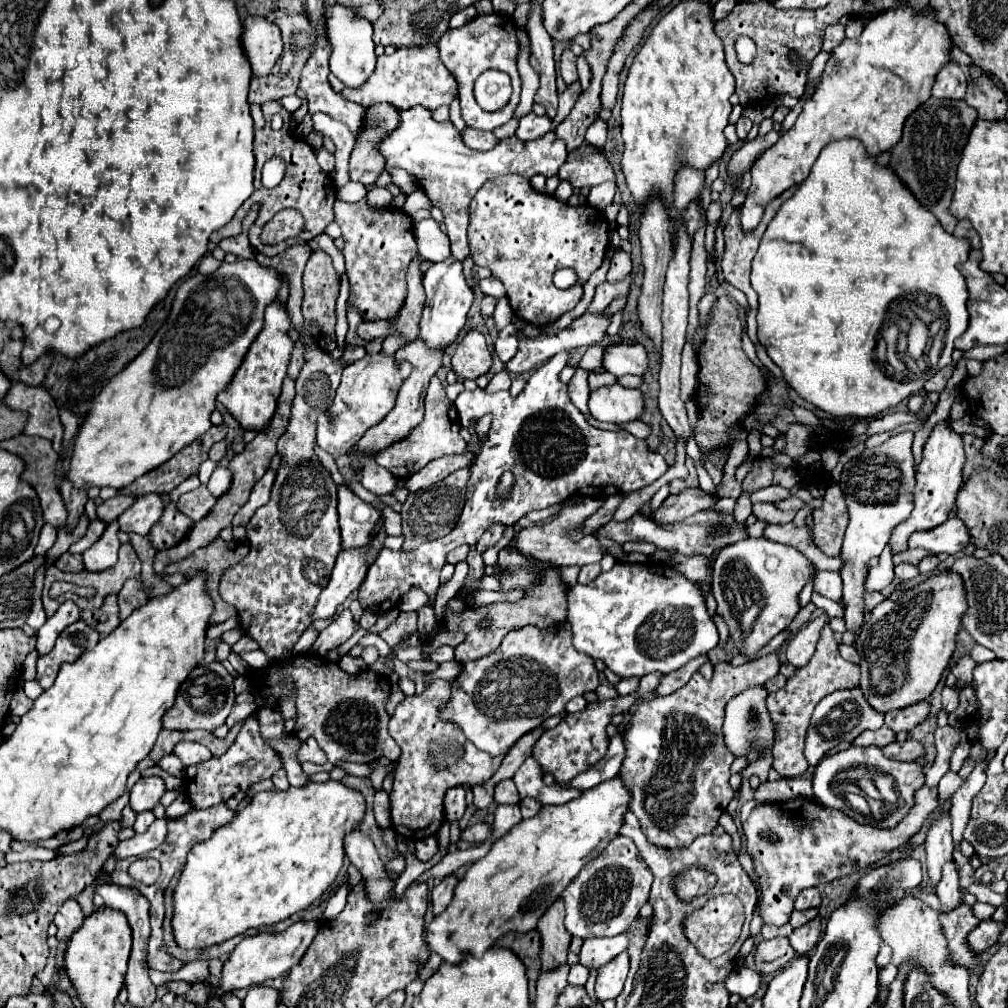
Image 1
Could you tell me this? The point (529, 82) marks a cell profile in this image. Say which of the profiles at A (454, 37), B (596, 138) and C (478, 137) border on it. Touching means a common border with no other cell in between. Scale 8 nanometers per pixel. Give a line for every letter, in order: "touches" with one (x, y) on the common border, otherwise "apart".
A: touches (517, 69)
B: apart
C: apart

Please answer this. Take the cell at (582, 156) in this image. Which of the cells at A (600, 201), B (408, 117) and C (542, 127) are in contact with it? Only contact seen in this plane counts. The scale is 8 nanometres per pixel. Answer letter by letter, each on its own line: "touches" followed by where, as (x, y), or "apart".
A: touches (602, 182)
B: touches (563, 163)
C: apart

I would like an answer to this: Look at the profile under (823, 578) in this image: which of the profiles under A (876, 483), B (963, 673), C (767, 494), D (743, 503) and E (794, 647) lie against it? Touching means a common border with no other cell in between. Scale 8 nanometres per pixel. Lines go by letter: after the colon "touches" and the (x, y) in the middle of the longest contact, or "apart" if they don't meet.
A: touches (841, 584)
B: apart
C: apart
D: apart
E: apart

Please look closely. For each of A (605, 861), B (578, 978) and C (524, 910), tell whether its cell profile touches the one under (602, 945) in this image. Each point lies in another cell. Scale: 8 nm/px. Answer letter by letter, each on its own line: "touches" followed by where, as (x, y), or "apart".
A: touches (603, 936)
B: touches (584, 966)
C: apart

